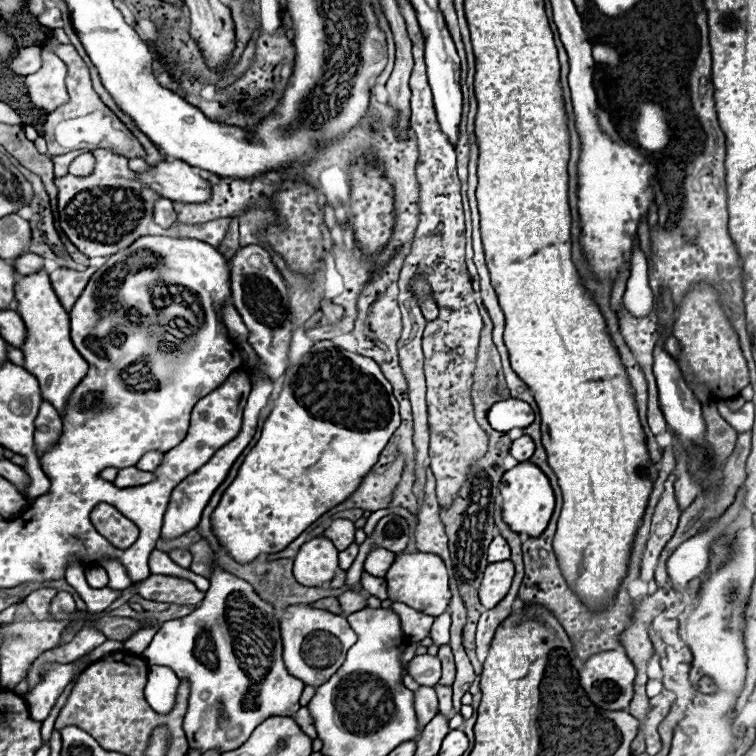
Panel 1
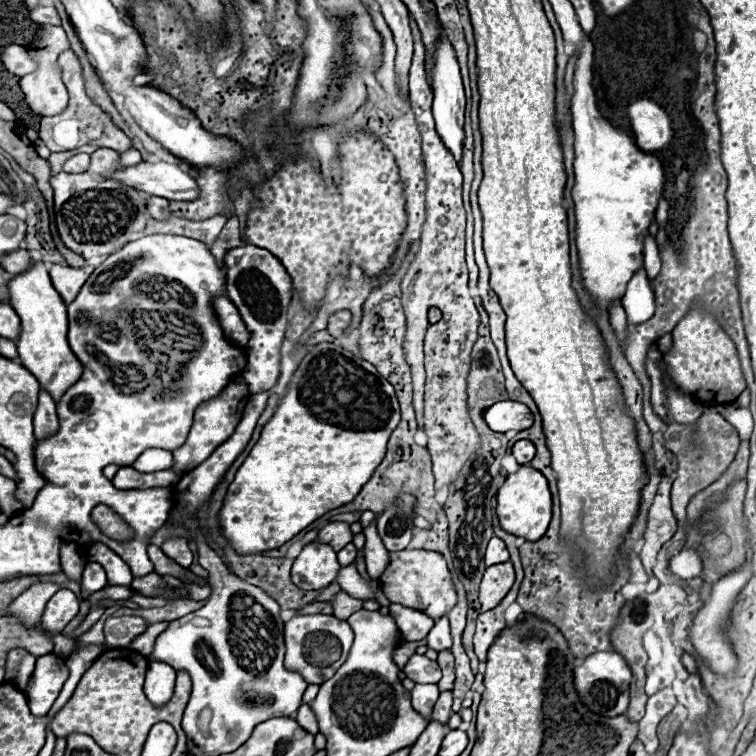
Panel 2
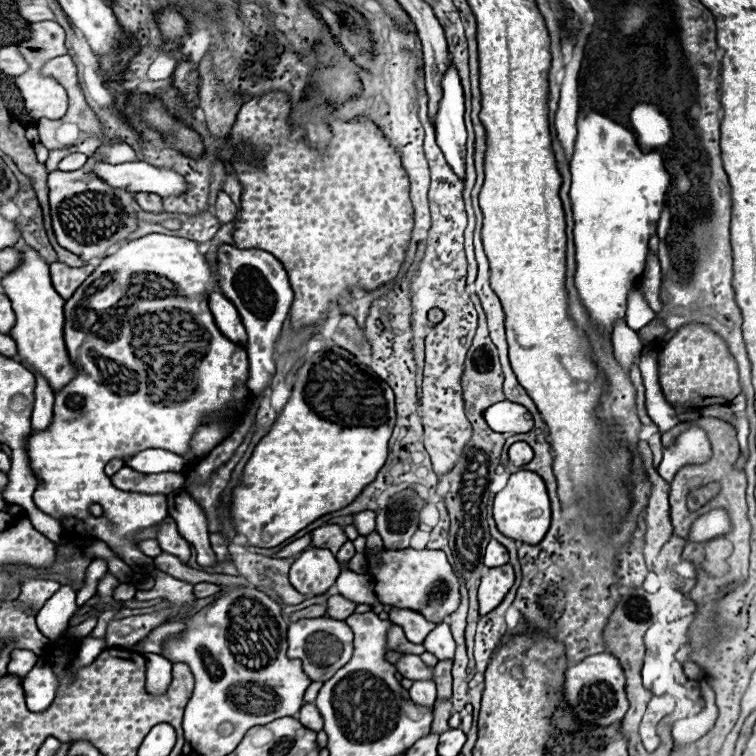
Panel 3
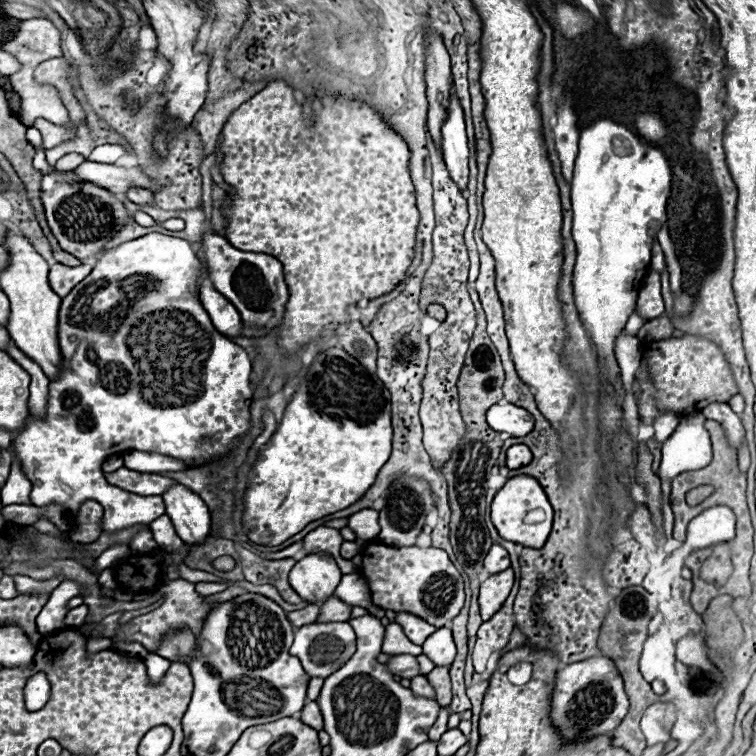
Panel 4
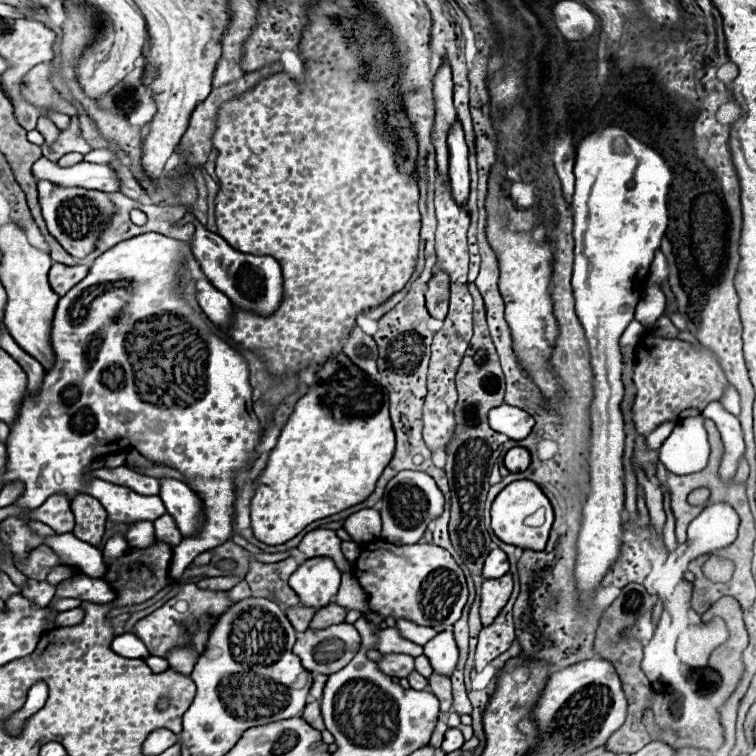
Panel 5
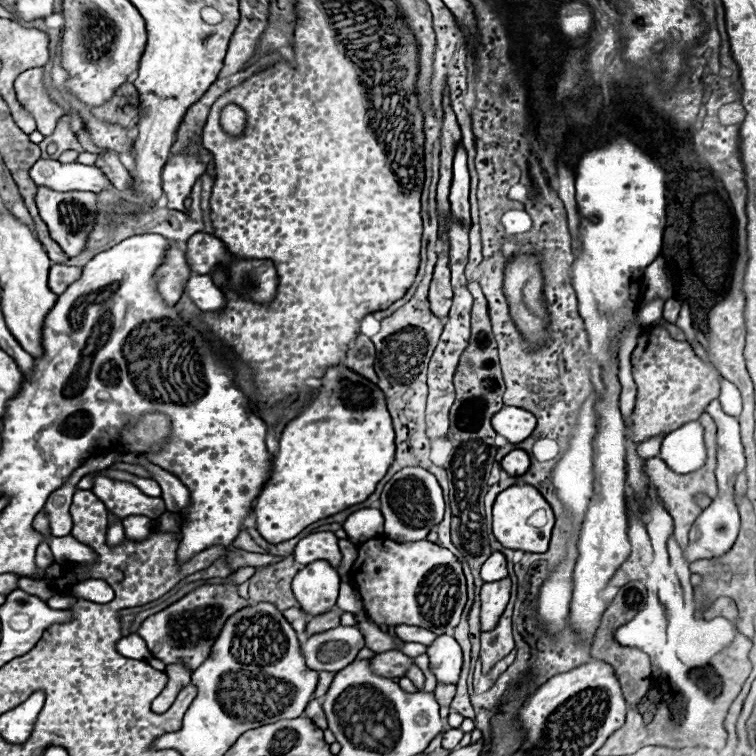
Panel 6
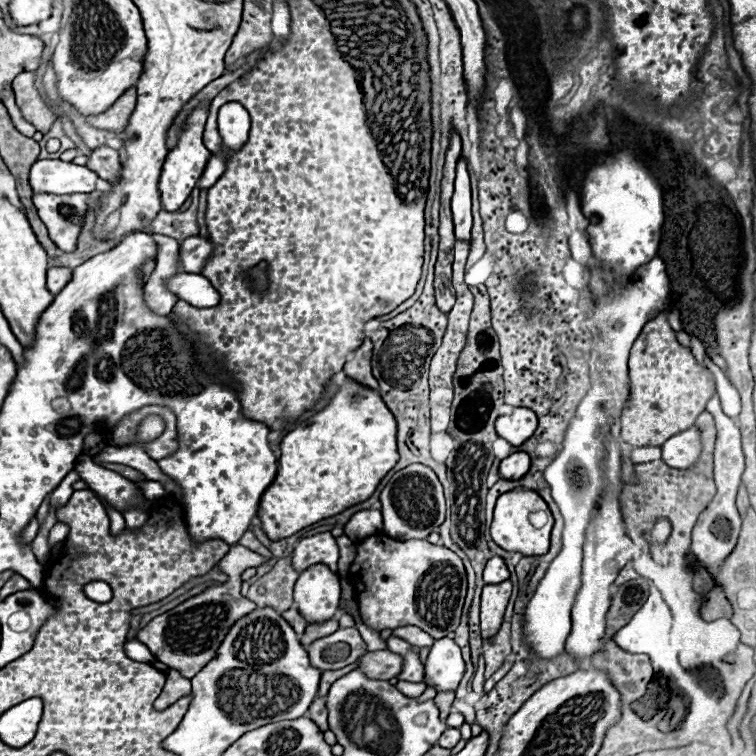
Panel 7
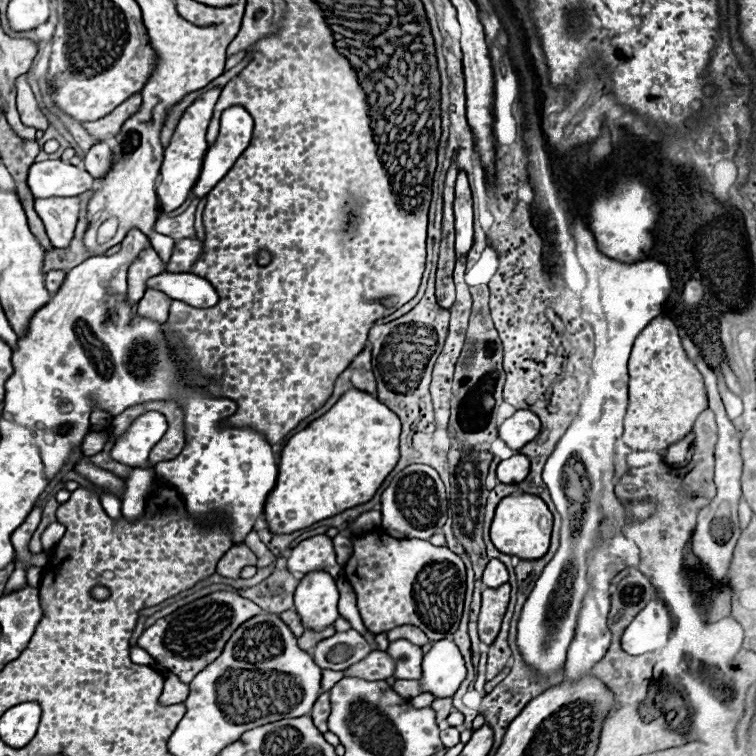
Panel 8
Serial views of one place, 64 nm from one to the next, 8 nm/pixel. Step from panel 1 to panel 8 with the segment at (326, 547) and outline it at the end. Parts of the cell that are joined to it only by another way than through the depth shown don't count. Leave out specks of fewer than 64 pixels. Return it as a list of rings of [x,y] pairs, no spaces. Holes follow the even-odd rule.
[[[310,572],[304,576],[294,594],[296,612],[306,630],[324,630],[334,624],[338,614],[338,588],[326,572]]]

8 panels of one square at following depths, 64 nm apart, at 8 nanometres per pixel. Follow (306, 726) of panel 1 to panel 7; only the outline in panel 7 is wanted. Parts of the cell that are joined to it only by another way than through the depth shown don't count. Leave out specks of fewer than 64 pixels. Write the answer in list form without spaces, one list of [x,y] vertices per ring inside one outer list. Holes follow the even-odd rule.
[[[316,698],[308,710],[308,716],[316,722],[316,726],[326,732],[328,730],[328,722],[326,722],[326,716],[328,716],[328,710],[326,710],[326,698]]]

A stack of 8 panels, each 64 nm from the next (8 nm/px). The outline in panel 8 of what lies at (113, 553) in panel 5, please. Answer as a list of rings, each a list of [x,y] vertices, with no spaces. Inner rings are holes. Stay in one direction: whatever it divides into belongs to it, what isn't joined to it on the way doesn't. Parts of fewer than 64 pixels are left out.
[[[110,490],[102,492],[102,506],[108,512],[108,516],[120,518],[120,514],[122,514],[120,512],[120,500],[118,500],[118,496],[114,496],[114,492],[110,492]]]

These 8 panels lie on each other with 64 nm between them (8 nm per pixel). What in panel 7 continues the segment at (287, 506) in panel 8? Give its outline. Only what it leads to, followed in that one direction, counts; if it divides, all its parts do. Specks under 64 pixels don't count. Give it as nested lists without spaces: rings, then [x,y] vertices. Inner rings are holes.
[[[348,378],[340,386],[340,392],[332,398],[332,402],[322,412],[314,414],[310,420],[306,420],[306,424],[296,426],[282,438],[280,444],[282,456],[278,460],[278,472],[274,482],[264,492],[258,510],[262,528],[268,534],[268,538],[270,540],[288,538],[322,518],[336,516],[342,510],[368,500],[374,494],[380,480],[398,462],[396,432],[398,432],[396,418],[380,400],[380,394]]]

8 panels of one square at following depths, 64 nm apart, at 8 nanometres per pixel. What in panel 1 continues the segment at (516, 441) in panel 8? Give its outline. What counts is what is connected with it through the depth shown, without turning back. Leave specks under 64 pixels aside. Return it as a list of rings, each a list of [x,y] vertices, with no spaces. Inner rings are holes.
[[[508,398],[502,402],[496,402],[488,410],[488,422],[498,432],[510,432],[512,428],[526,428],[534,422],[532,408],[516,398]]]

